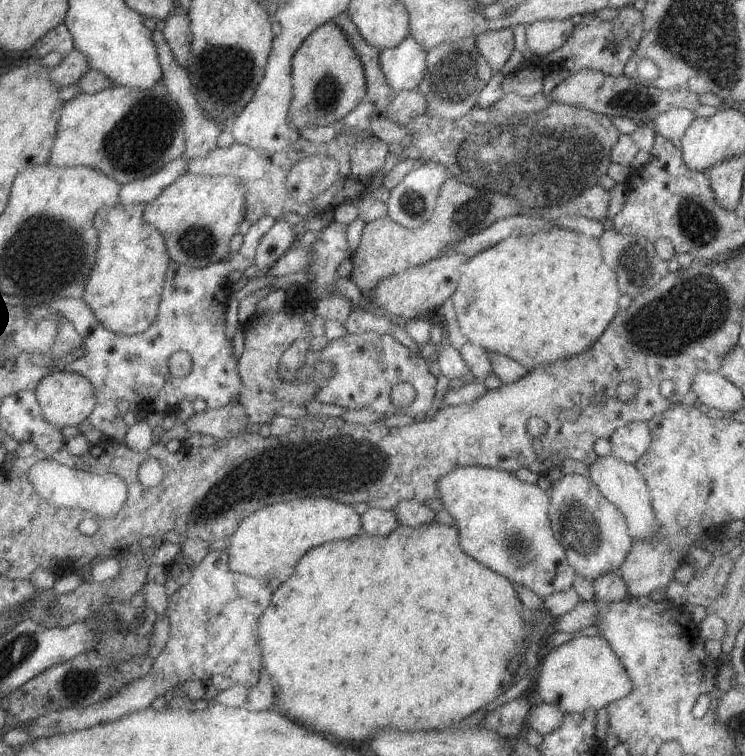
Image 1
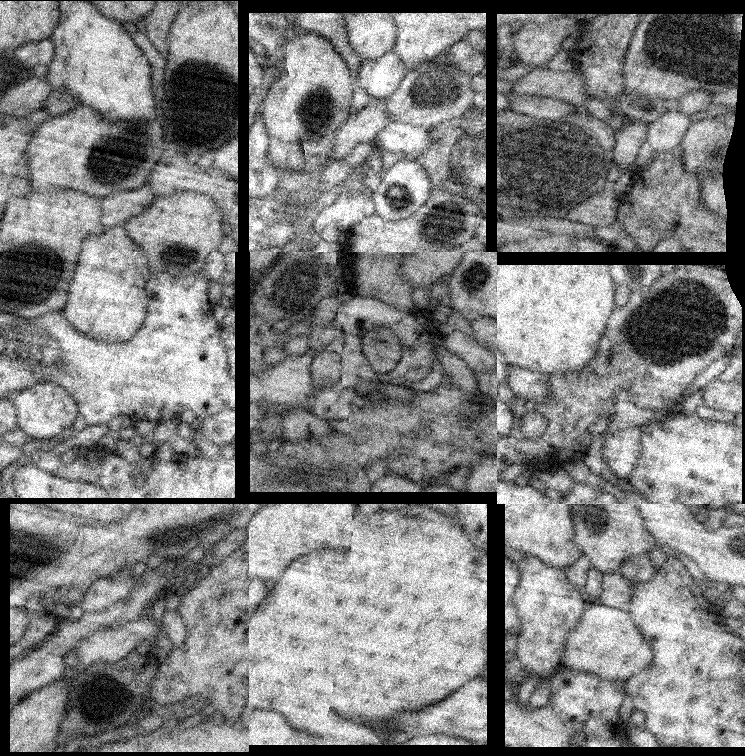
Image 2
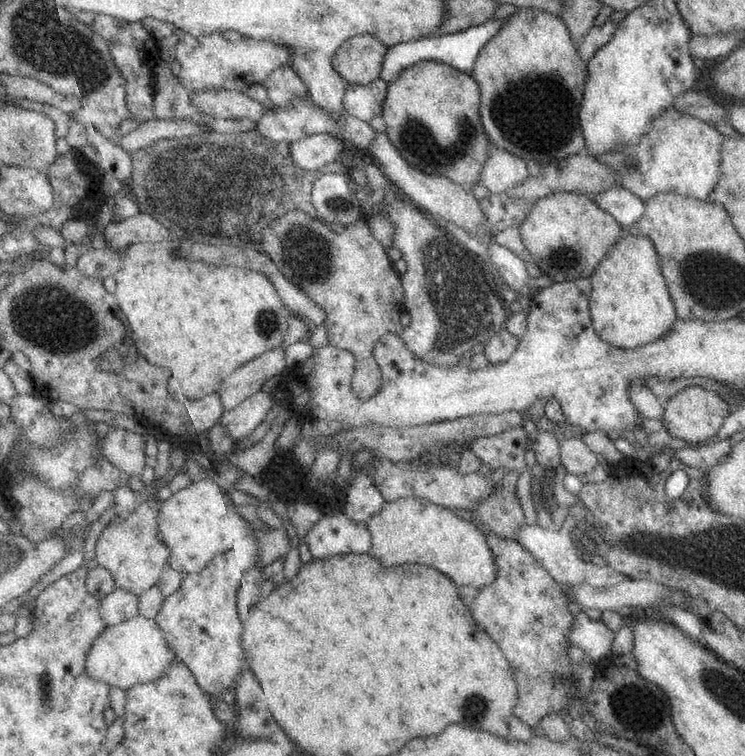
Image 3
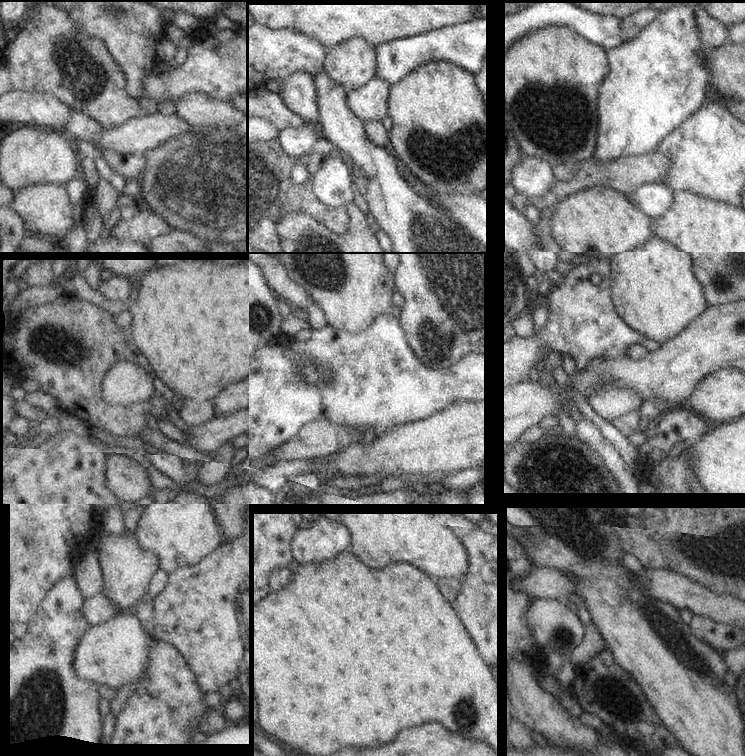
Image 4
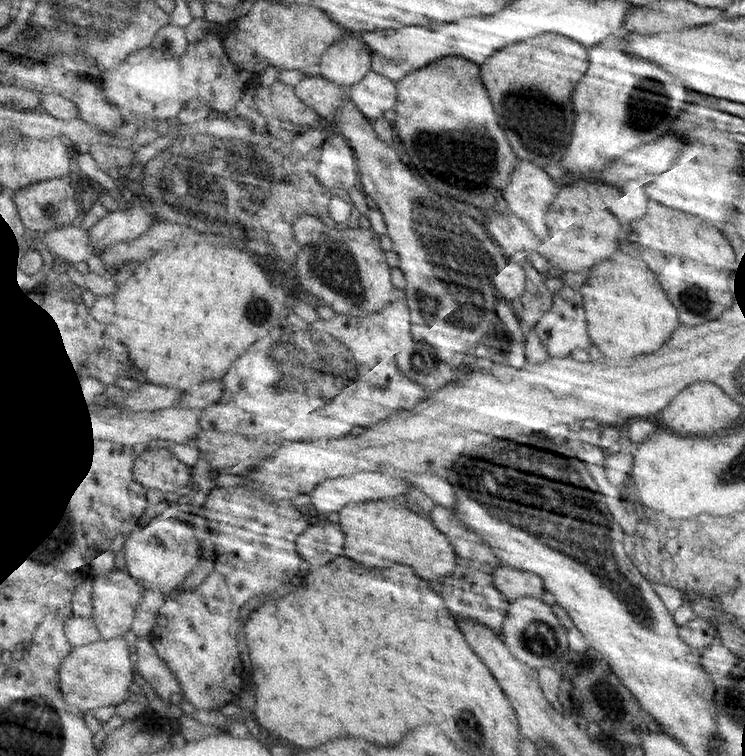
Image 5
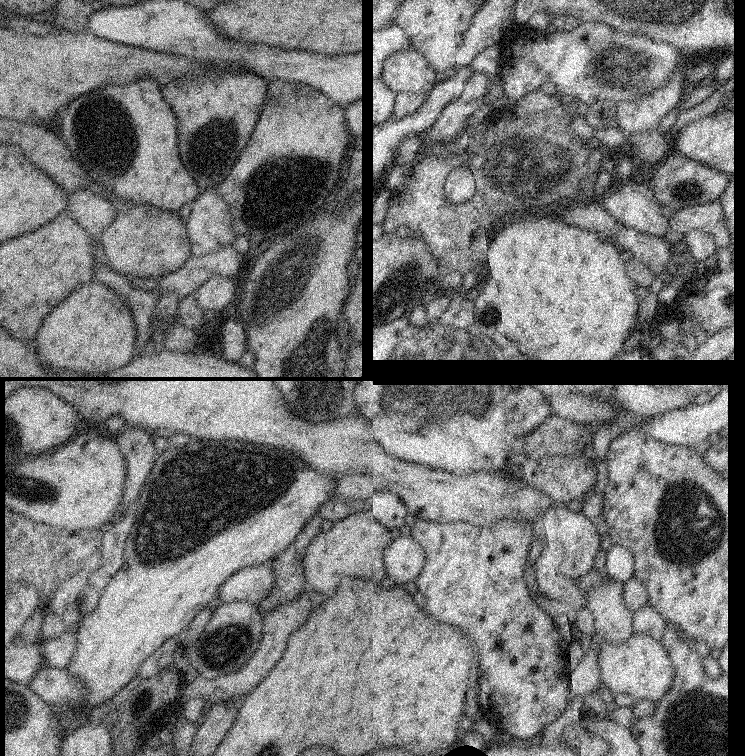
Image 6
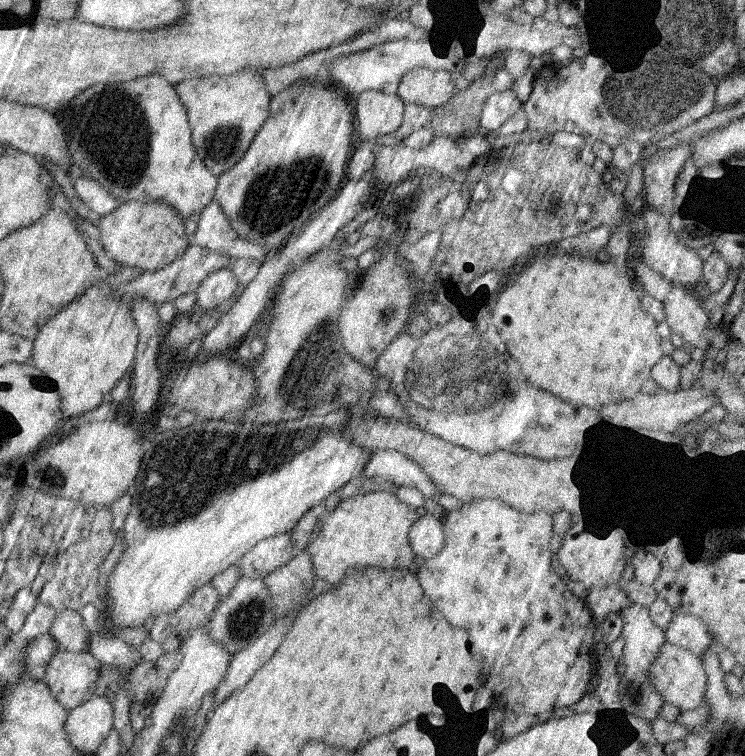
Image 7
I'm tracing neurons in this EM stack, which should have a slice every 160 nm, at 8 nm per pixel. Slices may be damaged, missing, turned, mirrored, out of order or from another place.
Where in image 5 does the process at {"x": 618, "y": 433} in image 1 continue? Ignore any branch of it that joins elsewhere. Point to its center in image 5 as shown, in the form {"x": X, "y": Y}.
{"x": 158, "y": 470}

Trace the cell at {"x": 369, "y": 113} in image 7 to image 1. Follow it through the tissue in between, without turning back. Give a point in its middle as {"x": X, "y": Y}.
{"x": 404, "y": 66}

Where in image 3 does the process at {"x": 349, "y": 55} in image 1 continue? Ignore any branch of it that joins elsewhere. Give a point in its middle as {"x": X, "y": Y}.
{"x": 432, "y": 112}

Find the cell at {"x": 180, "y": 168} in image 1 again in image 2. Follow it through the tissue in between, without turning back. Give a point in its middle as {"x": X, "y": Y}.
{"x": 118, "y": 209}

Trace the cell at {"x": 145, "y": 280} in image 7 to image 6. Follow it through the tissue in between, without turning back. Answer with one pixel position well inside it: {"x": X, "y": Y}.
{"x": 226, "y": 262}

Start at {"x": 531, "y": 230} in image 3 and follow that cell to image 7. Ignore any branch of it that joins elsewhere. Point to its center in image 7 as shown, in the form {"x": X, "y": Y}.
{"x": 140, "y": 236}

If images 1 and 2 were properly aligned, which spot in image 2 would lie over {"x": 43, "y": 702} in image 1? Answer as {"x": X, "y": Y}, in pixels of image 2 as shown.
{"x": 53, "y": 712}

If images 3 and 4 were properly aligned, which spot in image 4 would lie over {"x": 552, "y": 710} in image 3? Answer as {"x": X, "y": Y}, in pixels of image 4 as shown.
{"x": 542, "y": 699}

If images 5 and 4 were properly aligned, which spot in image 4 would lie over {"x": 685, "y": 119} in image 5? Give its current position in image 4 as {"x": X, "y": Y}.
{"x": 700, "y": 129}

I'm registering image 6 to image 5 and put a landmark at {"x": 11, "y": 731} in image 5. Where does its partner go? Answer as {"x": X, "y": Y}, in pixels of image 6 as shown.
{"x": 705, "y": 719}

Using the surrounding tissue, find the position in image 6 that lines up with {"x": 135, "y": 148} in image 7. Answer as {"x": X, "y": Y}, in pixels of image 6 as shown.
{"x": 126, "y": 160}

